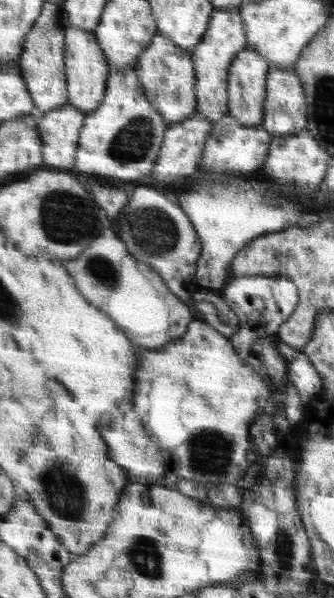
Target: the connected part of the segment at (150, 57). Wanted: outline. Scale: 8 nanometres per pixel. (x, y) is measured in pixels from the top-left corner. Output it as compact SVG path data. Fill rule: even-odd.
M157 33L134 67L144 86L145 95L166 122L183 122L197 112L196 73L191 56L186 49L177 47L172 39Z

